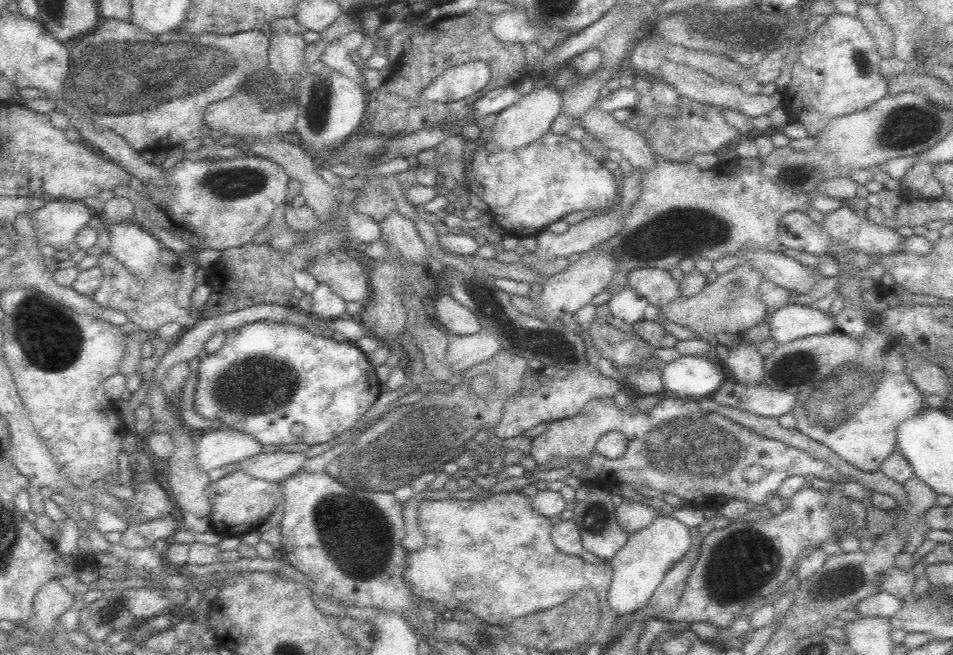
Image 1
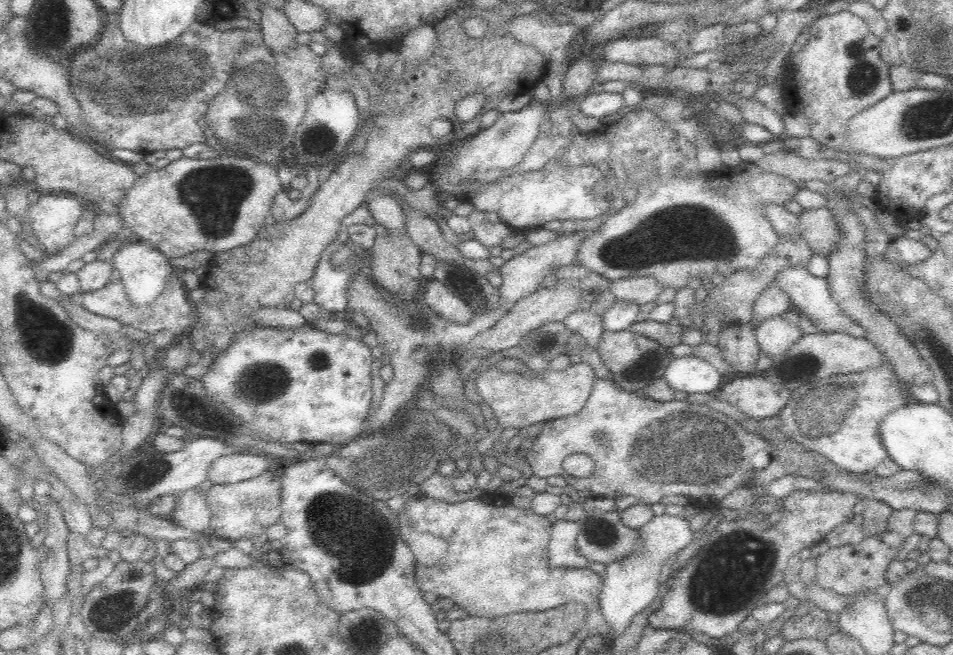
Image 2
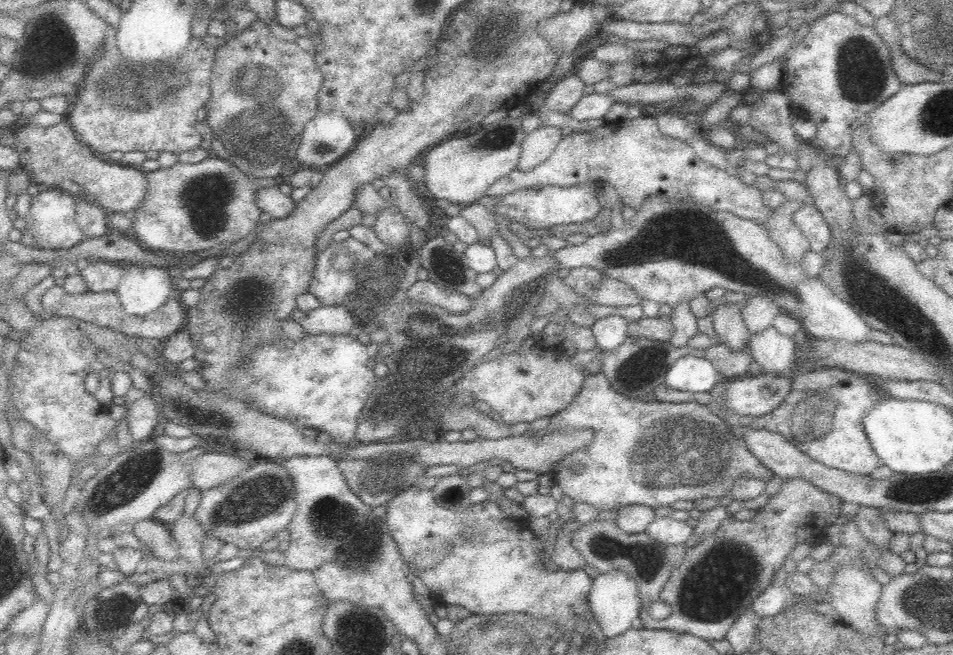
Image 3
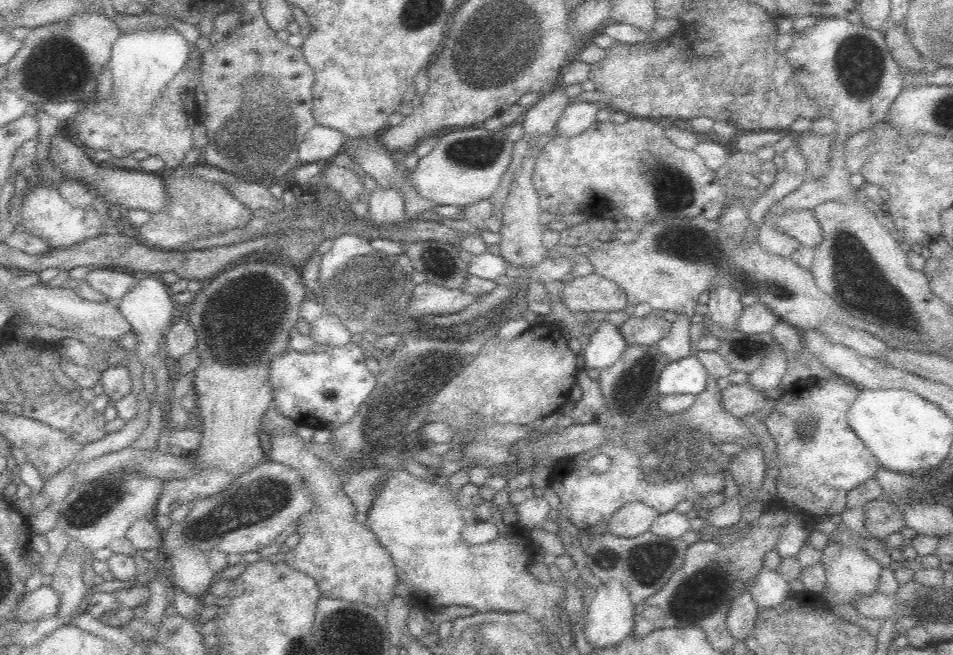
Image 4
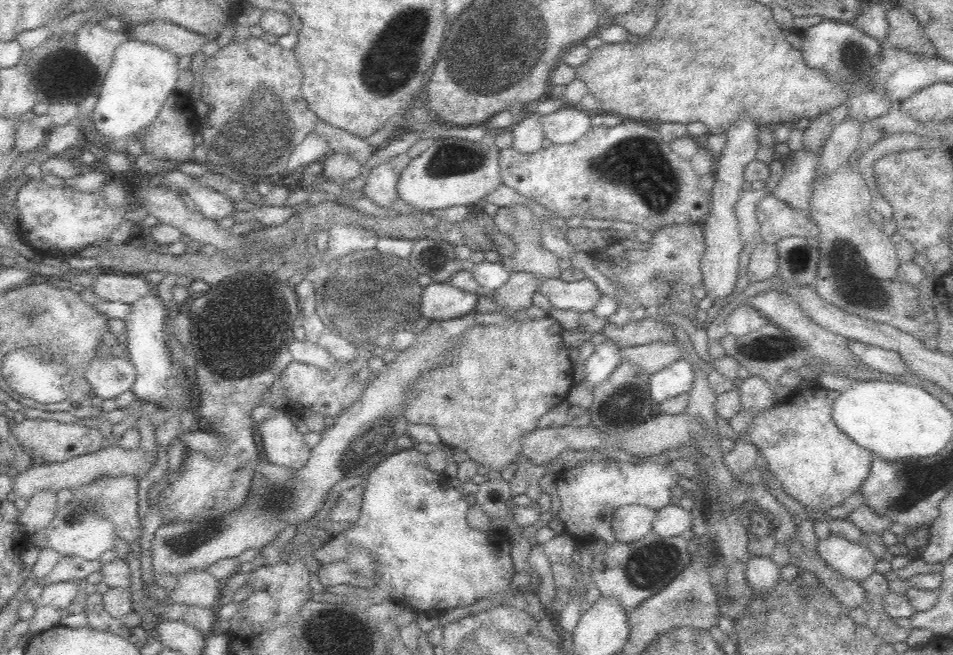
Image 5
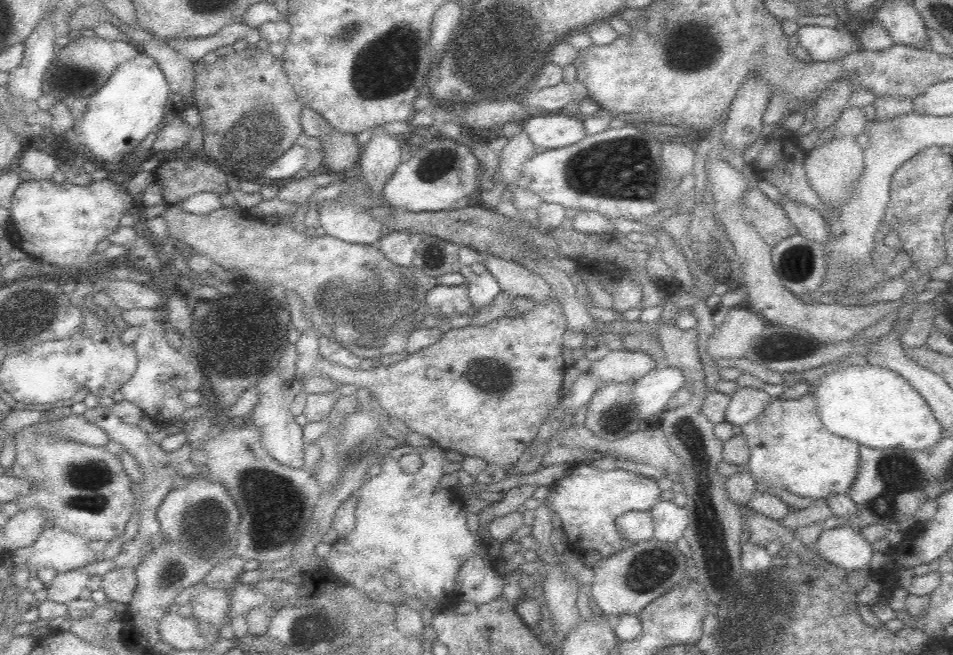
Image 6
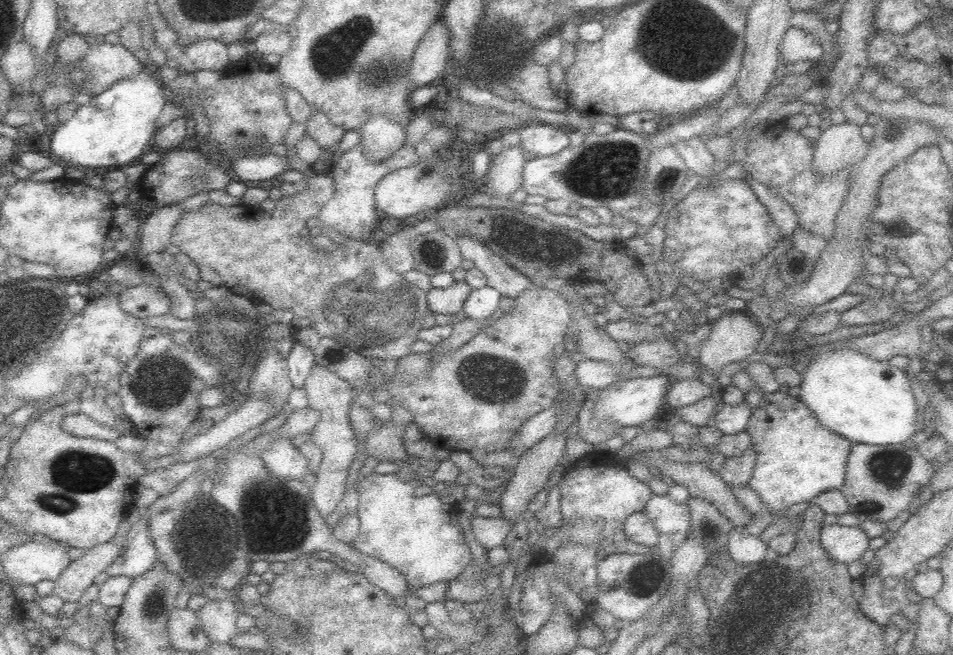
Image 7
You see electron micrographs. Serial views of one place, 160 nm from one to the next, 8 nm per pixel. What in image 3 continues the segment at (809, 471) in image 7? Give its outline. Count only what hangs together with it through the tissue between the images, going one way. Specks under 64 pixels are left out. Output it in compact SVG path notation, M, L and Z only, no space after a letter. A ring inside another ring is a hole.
M836 367L806 370L793 376L790 392L782 404L779 404L772 412L749 419L752 420L750 428L760 428L784 435L784 438L793 442L814 461L822 460L821 465L866 476L883 465L880 458L872 452L872 446L862 430L862 416L878 402L882 402L880 392L862 376L854 376L852 372L844 372Z

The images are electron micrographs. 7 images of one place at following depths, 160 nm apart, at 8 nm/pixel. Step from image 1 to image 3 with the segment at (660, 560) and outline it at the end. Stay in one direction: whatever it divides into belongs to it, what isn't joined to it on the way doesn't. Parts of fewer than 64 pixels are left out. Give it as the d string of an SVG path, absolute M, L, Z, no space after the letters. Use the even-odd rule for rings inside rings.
M656 517L648 526L646 534L650 538L664 545L679 546L693 536L693 525L689 521L683 522L680 519ZM612 569L600 574L592 573L592 586L588 594L590 612L602 629L601 638L619 637L638 624L641 614L641 598L638 592L640 583L630 573L624 570Z

